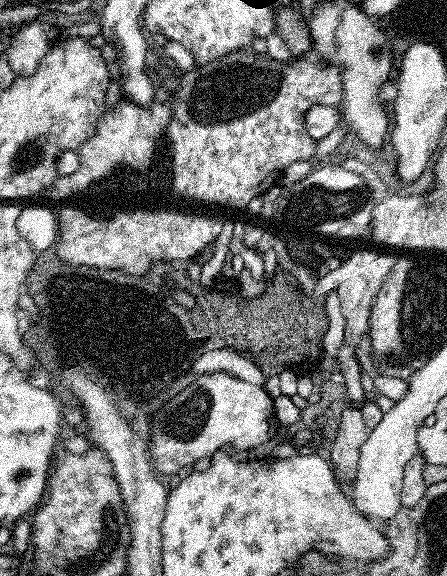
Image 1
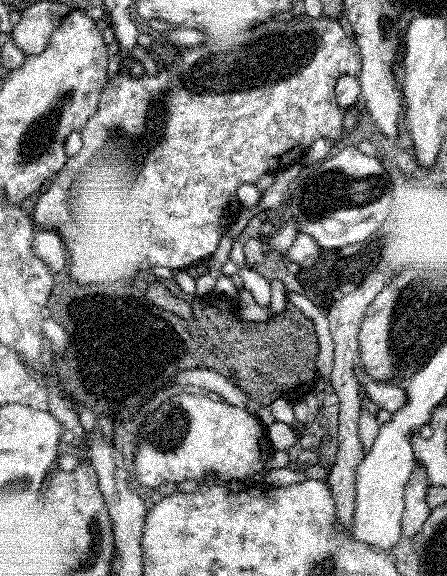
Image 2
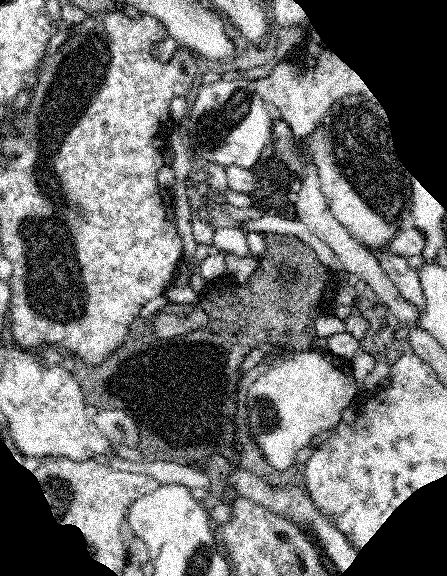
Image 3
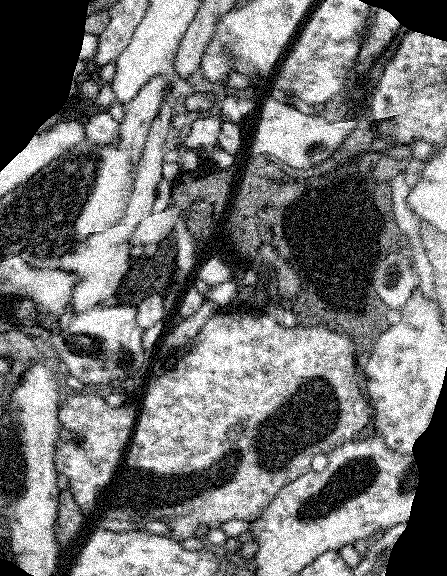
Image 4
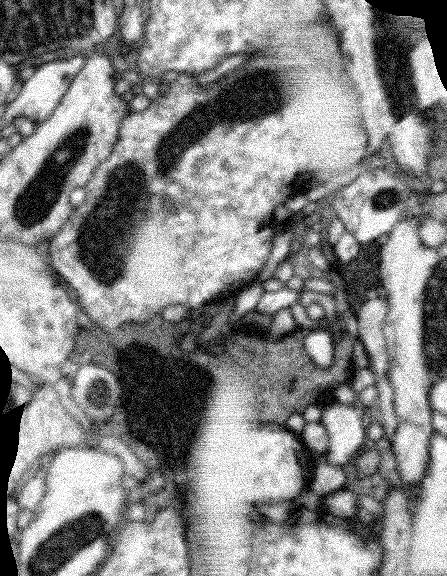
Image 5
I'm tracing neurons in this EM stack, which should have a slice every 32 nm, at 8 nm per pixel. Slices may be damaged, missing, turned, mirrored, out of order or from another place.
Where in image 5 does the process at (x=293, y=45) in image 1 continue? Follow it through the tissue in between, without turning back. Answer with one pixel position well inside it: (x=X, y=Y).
(x=322, y=40)

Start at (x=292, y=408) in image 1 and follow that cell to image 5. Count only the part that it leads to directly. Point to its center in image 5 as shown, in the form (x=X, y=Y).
(x=314, y=437)

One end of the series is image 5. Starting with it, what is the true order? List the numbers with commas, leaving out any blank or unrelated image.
5, 4, 3, 2, 1

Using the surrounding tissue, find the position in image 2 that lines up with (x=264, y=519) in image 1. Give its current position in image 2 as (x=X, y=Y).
(x=262, y=544)

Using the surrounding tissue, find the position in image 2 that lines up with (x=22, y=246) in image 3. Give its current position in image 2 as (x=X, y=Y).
(x=100, y=140)

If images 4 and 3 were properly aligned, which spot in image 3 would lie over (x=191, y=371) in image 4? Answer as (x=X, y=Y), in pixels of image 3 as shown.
(x=150, y=206)

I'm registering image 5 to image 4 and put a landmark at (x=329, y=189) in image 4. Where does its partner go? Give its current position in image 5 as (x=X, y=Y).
(x=190, y=429)

